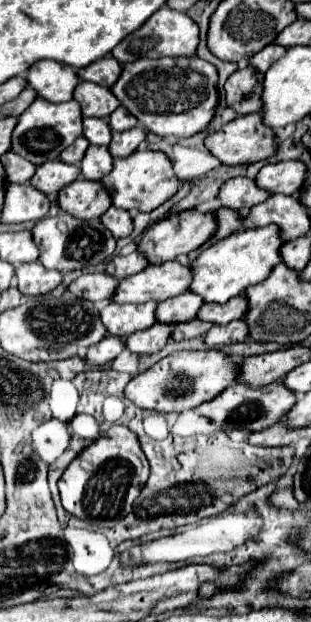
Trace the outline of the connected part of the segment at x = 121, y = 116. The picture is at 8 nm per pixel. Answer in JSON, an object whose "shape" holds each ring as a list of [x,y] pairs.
{"shape":[[[118,106],[112,114],[110,114],[110,118],[108,118],[108,124],[110,124],[110,130],[114,130],[114,132],[124,132],[124,130],[130,130],[130,128],[134,128],[136,126],[136,118],[126,110],[126,108],[122,108],[122,106]]]}

